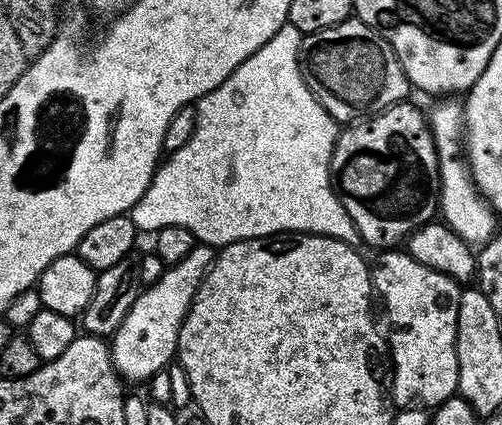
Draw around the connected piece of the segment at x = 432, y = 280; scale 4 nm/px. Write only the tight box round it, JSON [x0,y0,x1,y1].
[372,248,460,408]

